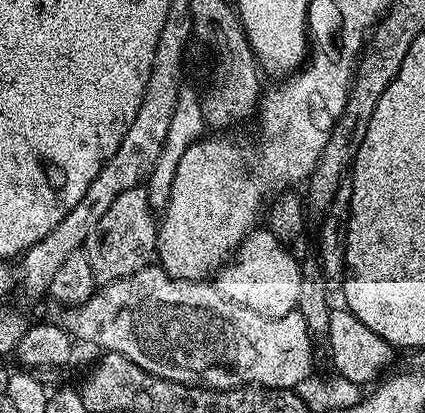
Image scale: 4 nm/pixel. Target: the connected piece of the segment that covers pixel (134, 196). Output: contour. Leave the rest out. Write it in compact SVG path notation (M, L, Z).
M143 186L118 193L110 209L106 209L102 221L98 221L90 237L86 237L82 248L90 263L90 273L96 278L97 284L113 283L122 277L130 277L135 271L141 271L153 258L157 226L153 208L148 206L147 190Z

